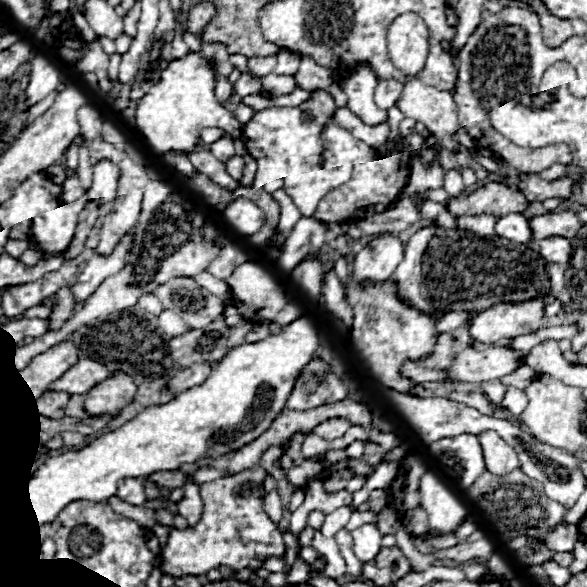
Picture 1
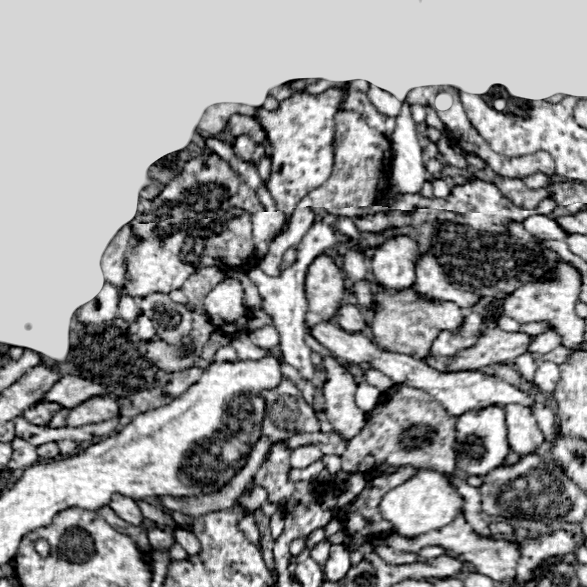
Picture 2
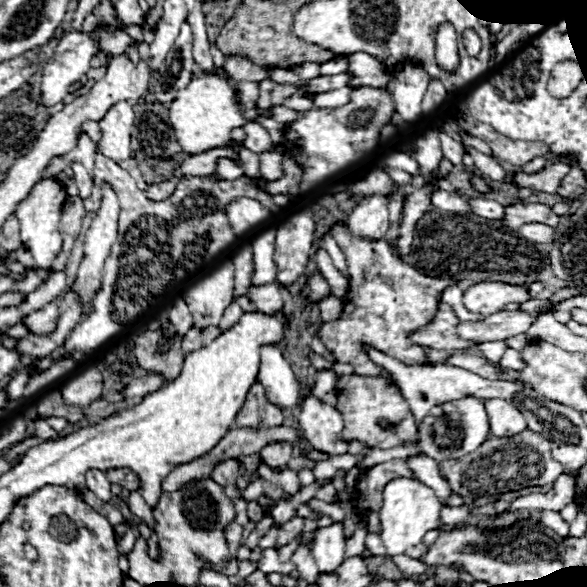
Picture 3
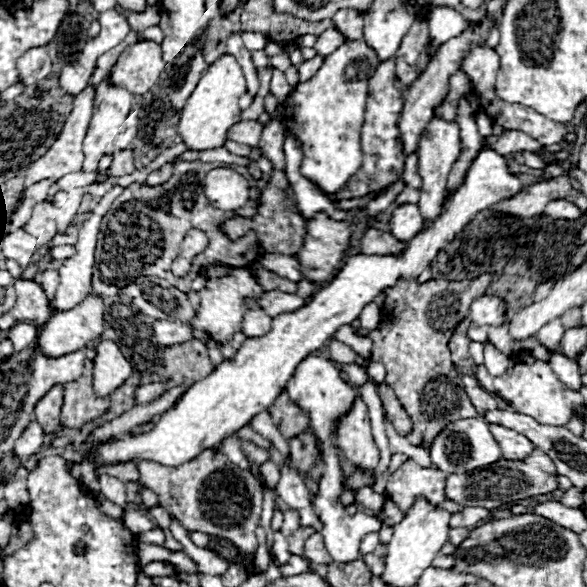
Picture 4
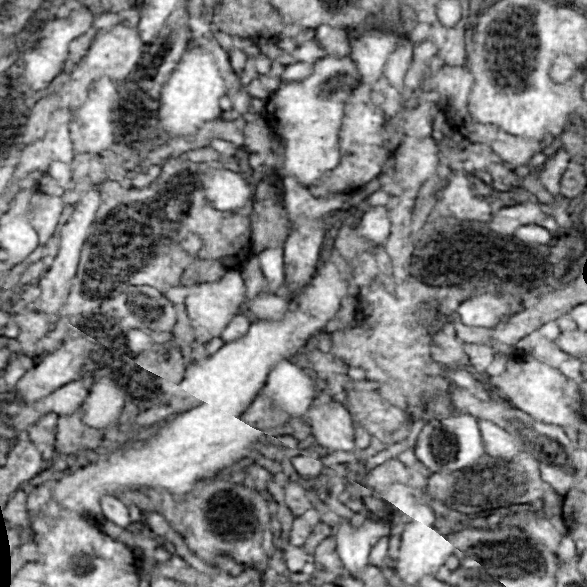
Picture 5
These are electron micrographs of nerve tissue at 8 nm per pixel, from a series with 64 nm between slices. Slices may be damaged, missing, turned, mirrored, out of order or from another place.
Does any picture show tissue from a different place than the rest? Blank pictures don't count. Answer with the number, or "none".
none

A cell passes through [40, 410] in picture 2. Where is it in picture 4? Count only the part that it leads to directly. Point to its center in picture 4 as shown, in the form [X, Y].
[49, 411]

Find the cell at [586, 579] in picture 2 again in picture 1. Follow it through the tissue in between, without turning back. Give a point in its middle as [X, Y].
[561, 576]

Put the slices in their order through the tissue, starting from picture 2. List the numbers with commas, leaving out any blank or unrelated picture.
2, 1, 3, 5, 4

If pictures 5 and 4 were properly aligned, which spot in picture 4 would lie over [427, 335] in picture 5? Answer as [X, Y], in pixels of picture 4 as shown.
[441, 332]

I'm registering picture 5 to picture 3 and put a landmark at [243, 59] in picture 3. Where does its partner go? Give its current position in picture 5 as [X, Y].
[236, 25]

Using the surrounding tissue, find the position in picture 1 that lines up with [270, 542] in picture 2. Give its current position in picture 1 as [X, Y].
[287, 511]

